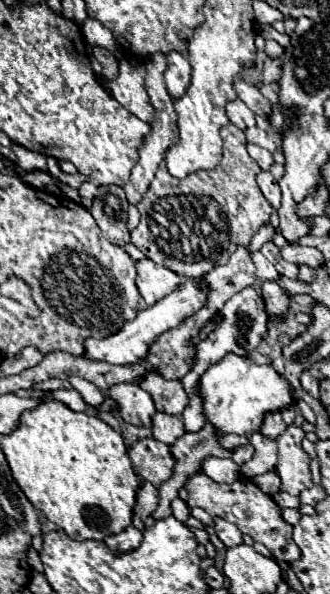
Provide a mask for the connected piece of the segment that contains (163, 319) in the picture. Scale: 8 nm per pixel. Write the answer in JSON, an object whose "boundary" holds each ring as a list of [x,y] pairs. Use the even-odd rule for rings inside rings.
{"boundary":[[[185,280],[183,284],[179,284],[177,290],[173,290],[169,296],[165,296],[163,300],[159,300],[157,304],[153,304],[151,308],[139,310],[137,318],[133,322],[127,322],[117,334],[111,334],[109,338],[97,340],[97,338],[87,338],[85,340],[85,358],[89,360],[101,360],[107,364],[133,364],[139,362],[141,358],[145,358],[149,344],[163,334],[169,328],[175,328],[183,318],[187,318],[189,314],[193,314],[195,310],[199,310],[205,302],[205,294],[197,288],[197,280]]]}

